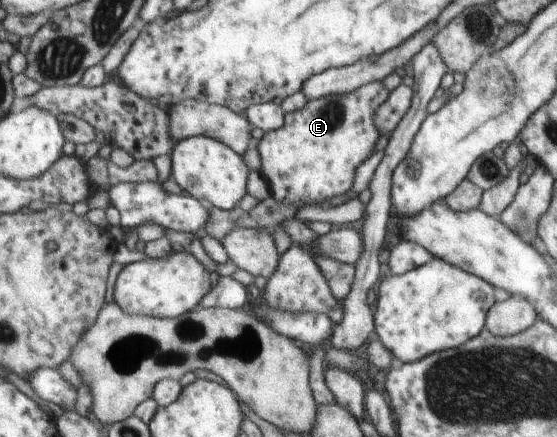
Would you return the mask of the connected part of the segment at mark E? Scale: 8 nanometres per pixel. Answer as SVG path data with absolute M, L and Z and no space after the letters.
M375 81L364 86L360 86L358 90L350 92L350 94L330 94L329 97L308 101L308 104L306 104L302 110L285 114L284 124L281 128L264 133L262 139L256 143L256 147L260 153L260 162L262 163L262 168L260 168L259 172L261 177L268 184L268 188L270 188L270 192L272 193L274 200L282 202L285 205L300 203L318 204L348 192L352 186L356 168L358 168L358 166L360 166L363 162L366 162L366 160L373 155L374 150L377 149L376 142L379 140L380 134L378 128L376 128L374 124L374 112L376 112L376 110L378 110L378 108L386 102L386 98L388 98L388 96L390 96L390 90L385 88L384 82L382 81Z

